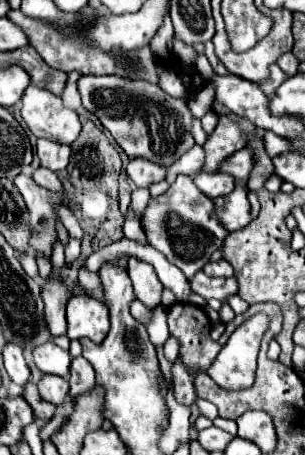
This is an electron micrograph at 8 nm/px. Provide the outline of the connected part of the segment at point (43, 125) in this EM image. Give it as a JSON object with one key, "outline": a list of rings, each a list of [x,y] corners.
{"outline":[[[37,86],[25,90],[21,98],[21,116],[37,138],[71,144],[81,132],[77,112],[67,108],[55,94]]]}

